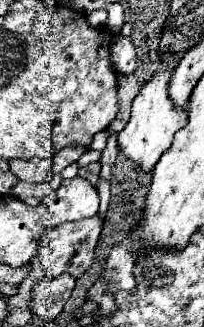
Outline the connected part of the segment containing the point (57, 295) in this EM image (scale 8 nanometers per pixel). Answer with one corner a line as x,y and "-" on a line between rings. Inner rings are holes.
63,273
59,277
45,277
36,283
31,293
32,303
65,303
75,287
75,279
69,273
-
34,293
38,302
34,302

